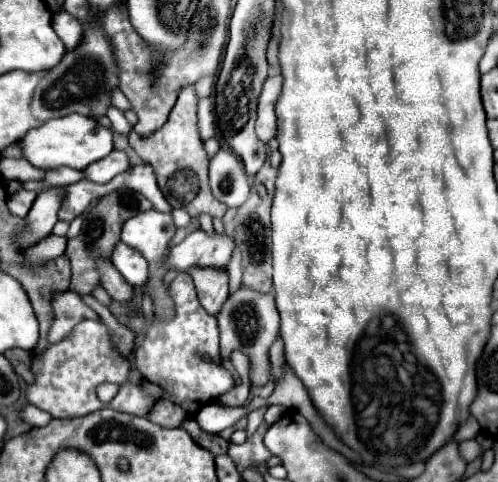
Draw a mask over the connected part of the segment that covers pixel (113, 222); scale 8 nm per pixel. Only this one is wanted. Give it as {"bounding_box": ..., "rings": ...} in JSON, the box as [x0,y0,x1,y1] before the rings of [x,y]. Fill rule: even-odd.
{"bounding_box":[66,190,152,296],"rings":[[[120,190],[120,192],[112,192],[112,194],[104,196],[92,208],[92,212],[86,214],[86,222],[82,226],[82,232],[74,240],[68,240],[68,248],[66,248],[66,254],[68,254],[70,264],[72,264],[70,290],[84,296],[84,294],[92,294],[100,286],[100,272],[96,272],[96,260],[100,260],[100,258],[110,260],[114,246],[120,242],[122,224],[128,218],[132,218],[140,212],[146,212],[150,208],[152,208],[152,204],[142,194],[132,192],[132,190]]]}

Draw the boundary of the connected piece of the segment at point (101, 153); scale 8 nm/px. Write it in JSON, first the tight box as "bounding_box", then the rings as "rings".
{"bounding_box":[18,114,112,170],"rings":[[[68,114],[64,118],[52,118],[40,128],[30,130],[20,142],[18,142],[22,156],[40,170],[54,170],[54,168],[74,168],[74,170],[86,170],[88,164],[106,158],[112,150],[112,132],[98,122],[94,122],[88,116],[80,114]]]}

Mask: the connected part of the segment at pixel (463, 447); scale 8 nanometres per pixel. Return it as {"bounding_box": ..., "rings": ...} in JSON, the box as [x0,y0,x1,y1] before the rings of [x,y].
{"bounding_box":[460,440,482,462],"rings":[[[466,440],[466,442],[460,442],[460,454],[464,456],[466,462],[472,462],[474,458],[482,456],[482,446],[476,442],[476,440]]]}

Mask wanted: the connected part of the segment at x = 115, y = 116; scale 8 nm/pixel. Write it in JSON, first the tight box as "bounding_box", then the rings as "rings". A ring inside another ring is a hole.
{"bounding_box":[108,108,132,136],"rings":[[[110,108],[110,110],[108,110],[108,118],[110,118],[110,122],[112,122],[112,130],[114,130],[114,132],[124,134],[124,136],[128,136],[128,132],[132,132],[132,124],[124,118],[124,114],[122,114],[120,110]]]}

